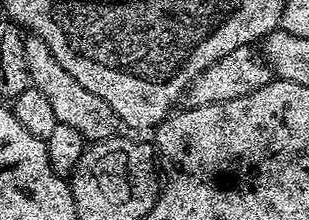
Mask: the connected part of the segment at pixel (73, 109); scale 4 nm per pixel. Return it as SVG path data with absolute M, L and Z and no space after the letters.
M27 34L24 38L24 57L28 60L28 73L30 74L30 85L40 89L44 93L44 98L52 104L52 110L56 113L58 123L67 123L77 129L87 141L97 141L99 139L113 139L119 134L120 121L116 113L112 113L112 108L104 97L96 97L96 93L88 93L56 57L52 57L52 49L40 41L40 37Z

